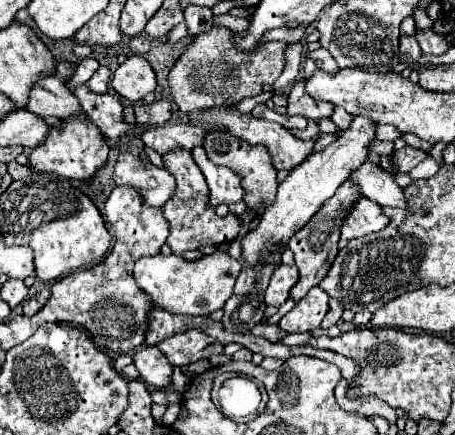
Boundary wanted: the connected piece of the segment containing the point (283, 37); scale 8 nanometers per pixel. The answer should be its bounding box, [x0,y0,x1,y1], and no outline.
[261,26,306,44]

